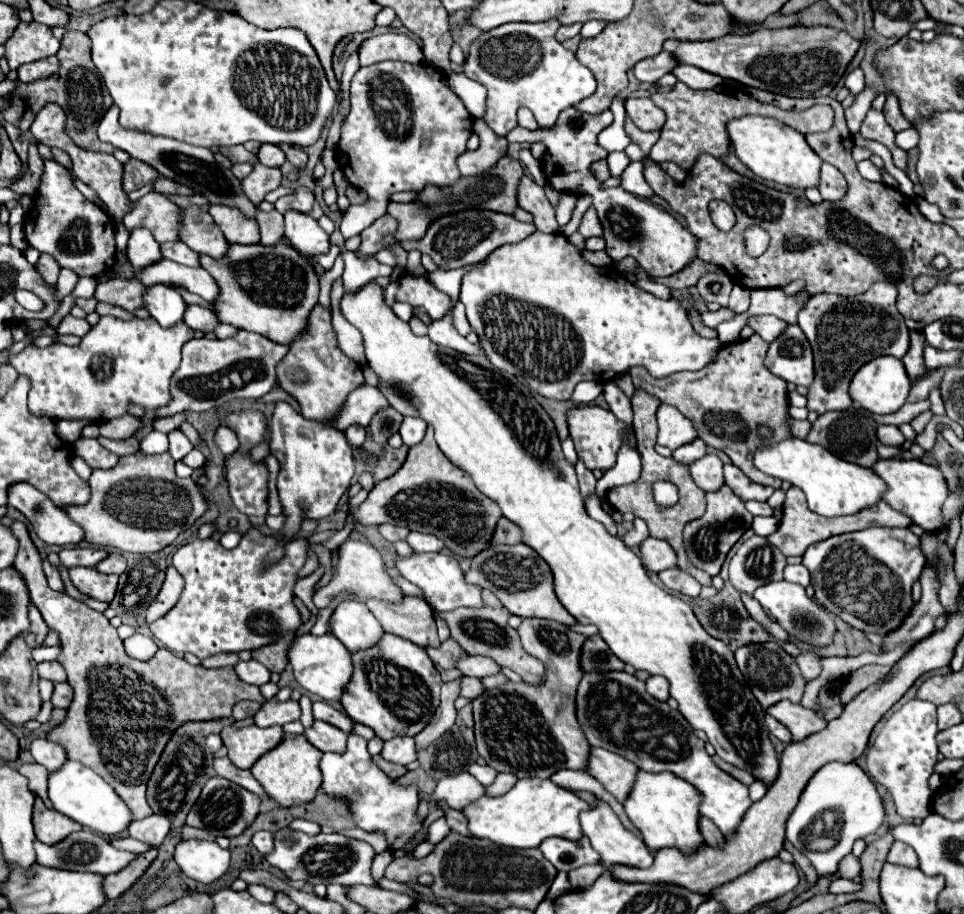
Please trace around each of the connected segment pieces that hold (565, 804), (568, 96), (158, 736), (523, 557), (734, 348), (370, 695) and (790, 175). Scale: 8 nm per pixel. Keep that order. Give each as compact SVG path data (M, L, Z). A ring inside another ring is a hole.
M522 778L502 796L482 796L468 804L462 812L468 818L468 830L474 838L494 840L494 844L516 849L536 848L544 838L560 836L578 840L582 836L578 814L586 810L586 802L574 792L556 786L552 780Z
M544 20L538 24L510 22L510 24L502 24L494 30L482 32L482 36L472 42L470 54L468 54L466 64L464 64L464 74L468 78L480 82L488 90L484 120L498 136L506 136L516 126L516 110L520 106L526 106L532 110L540 128L550 128L564 108L576 106L580 100L588 98L596 90L594 74L576 60L574 52L566 50L554 38L558 28L560 28L558 20Z
M14 522L10 528L20 542L14 568L24 576L32 604L40 610L44 622L58 630L62 646L58 662L66 668L68 684L74 688L74 702L66 720L48 738L62 744L70 760L78 760L98 772L118 792L134 820L146 818L152 814L144 796L146 782L170 734L182 722L228 718L236 702L264 702L264 698L258 686L238 680L232 666L218 670L192 666L166 648L158 648L156 656L146 662L126 656L116 628L102 612L94 612L66 592L56 592L48 586L40 552L32 544L28 528L22 522Z
M526 544L482 550L478 556L474 556L472 568L466 572L466 582L492 590L496 598L506 604L510 614L516 614L520 618L546 618L562 622L566 626L576 624L576 618L556 598L550 566L538 556L538 552L534 552Z
M752 334L748 340L738 340L738 342L732 342L732 344L726 344L726 346L722 346L720 350L718 350L718 356L710 362L710 364L706 364L706 368L702 368L702 370L698 370L698 372L676 372L674 376L666 376L666 378L652 378L652 376L644 376L644 368L632 368L630 370L630 376L632 376L632 382L634 382L634 386L636 386L636 390L644 390L644 392L648 392L648 394L652 394L652 396L658 396L658 400L662 402L662 404L670 404L670 406L674 406L674 408L678 408L688 420L692 420L692 424L694 424L694 428L696 428L696 432L698 432L698 436L708 444L708 446L712 446L712 448L718 448L718 450L722 450L724 454L728 454L730 456L730 460L752 480L752 482L758 482L758 484L762 484L762 486L772 486L772 488L780 488L780 480L778 478L770 478L770 476L766 476L764 472L760 472L758 468L754 468L754 452L758 450L758 448L764 448L766 444L770 446L770 442L768 440L782 440L782 438L794 438L792 436L792 430L790 430L790 402L788 402L788 390L786 390L786 382L782 380L782 378L778 378L778 376L774 376L766 366L764 366L764 356L766 356L766 350L768 350L768 342L764 342L758 334ZM760 424L766 424L766 426L770 426L772 430L774 430L774 436L772 438L768 438L768 440L764 440L764 438L758 438L756 436L756 428L760 426Z
M384 634L384 638L368 650L352 654L354 676L342 696L346 714L376 732L378 738L416 736L430 722L440 704L442 678L424 648L400 636Z
M744 116L738 120L730 120L726 126L734 154L760 178L784 184L796 190L818 188L818 172L822 168L822 158L806 144L806 138L792 130L790 126L762 116Z

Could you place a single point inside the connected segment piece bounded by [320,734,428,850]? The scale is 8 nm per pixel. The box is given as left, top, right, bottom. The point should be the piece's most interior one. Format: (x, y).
(377, 804)

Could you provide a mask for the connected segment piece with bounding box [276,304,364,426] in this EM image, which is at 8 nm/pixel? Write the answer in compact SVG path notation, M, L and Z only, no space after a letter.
M320 304L310 314L308 332L290 346L290 352L278 364L276 374L278 384L300 402L304 418L326 422L330 426L334 426L334 416L338 416L338 408L342 408L346 396L364 384L360 366L344 356L344 352L338 348L336 334L330 324L330 312Z

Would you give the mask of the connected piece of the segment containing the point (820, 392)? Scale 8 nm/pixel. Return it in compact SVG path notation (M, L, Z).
M874 284L868 292L850 298L838 294L816 294L808 300L806 308L800 310L798 326L810 340L816 370L816 378L808 388L806 408L818 414L852 408L848 384L854 372L876 356L890 354L902 358L910 344L908 328L896 308L896 288L892 284Z

